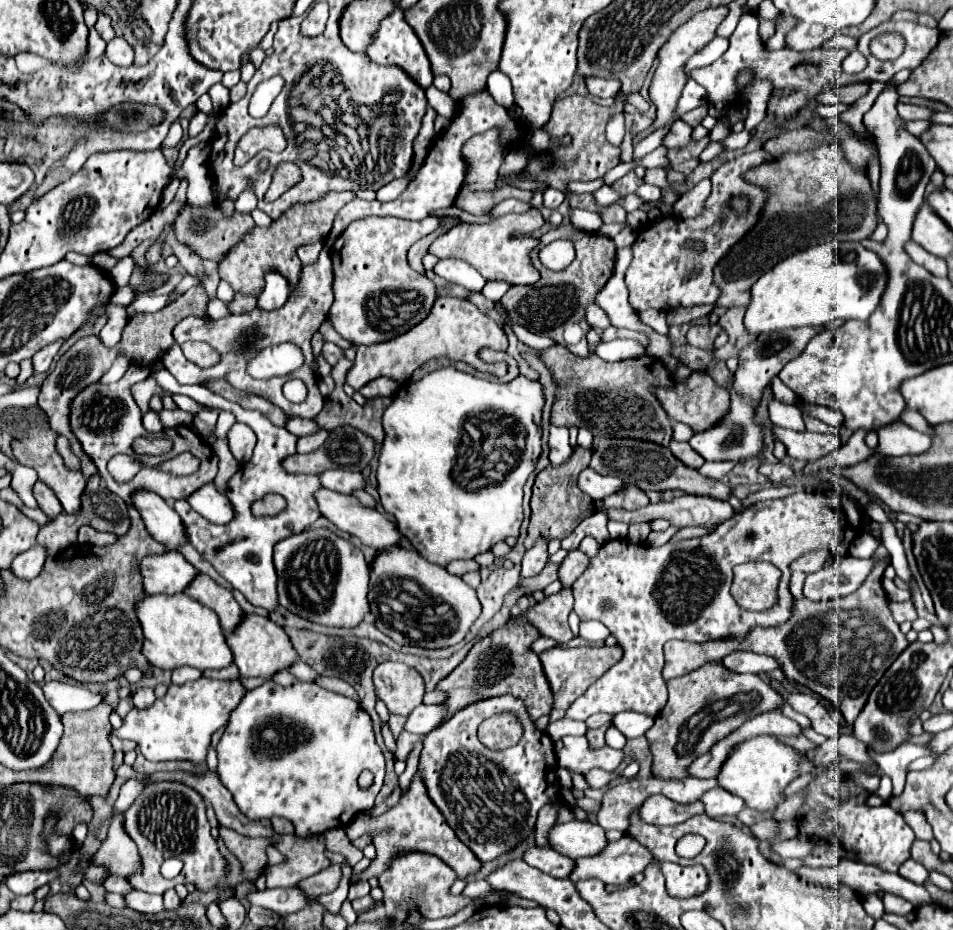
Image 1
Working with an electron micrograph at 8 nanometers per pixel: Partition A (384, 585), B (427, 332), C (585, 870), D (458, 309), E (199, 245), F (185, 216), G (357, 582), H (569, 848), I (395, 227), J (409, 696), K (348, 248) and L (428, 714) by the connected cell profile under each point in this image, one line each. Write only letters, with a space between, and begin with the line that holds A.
A
B D
C
E F
G
H
I K
J
L

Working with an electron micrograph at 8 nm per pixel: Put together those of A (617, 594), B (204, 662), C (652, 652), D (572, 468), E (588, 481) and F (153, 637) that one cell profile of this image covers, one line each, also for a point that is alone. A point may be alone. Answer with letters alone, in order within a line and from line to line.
A C
B F
D
E

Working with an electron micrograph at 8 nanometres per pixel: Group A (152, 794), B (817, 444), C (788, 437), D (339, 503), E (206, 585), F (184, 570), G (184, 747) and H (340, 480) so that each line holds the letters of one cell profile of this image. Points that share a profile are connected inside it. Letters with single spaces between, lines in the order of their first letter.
A
B C
D
E
F
G
H

